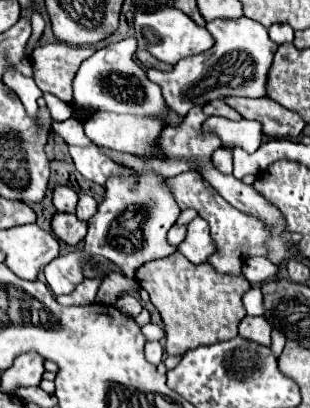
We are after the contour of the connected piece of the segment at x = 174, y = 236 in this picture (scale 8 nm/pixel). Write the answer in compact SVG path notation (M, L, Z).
M173 225L171 229L169 229L169 233L167 233L167 237L169 237L169 243L171 245L179 245L183 239L185 239L185 235L187 235L187 225Z

